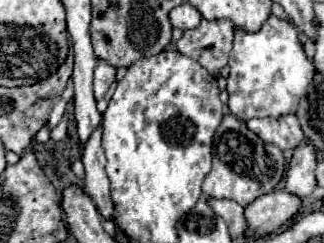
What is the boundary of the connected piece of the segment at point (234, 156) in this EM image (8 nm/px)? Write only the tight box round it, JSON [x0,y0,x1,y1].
[203,113,283,205]

